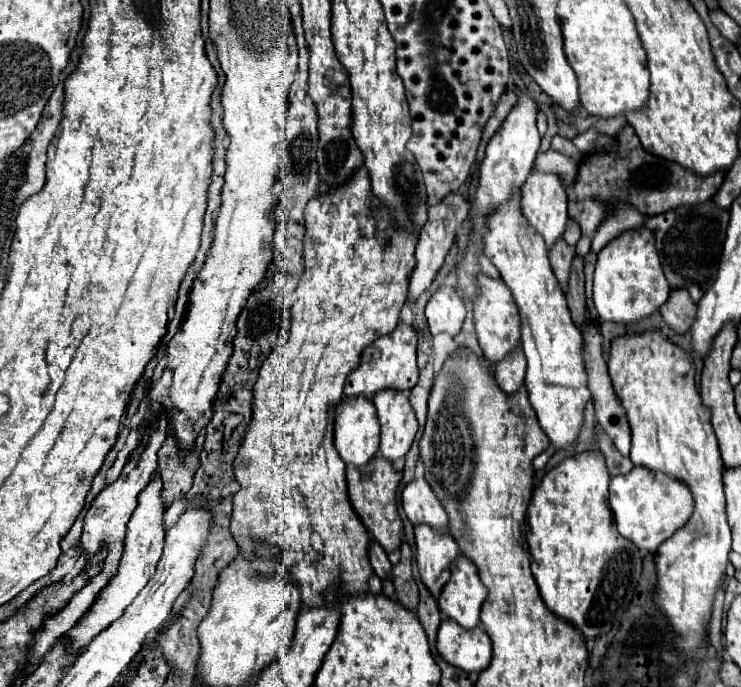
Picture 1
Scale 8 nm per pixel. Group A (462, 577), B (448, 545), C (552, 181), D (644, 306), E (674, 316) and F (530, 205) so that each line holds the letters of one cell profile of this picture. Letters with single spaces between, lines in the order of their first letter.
A
B
C F
D
E

